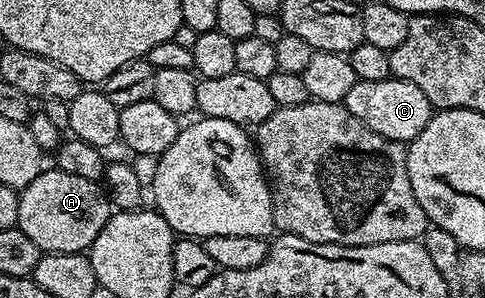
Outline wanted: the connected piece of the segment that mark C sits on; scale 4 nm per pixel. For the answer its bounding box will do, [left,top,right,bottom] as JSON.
[343,75,435,143]

